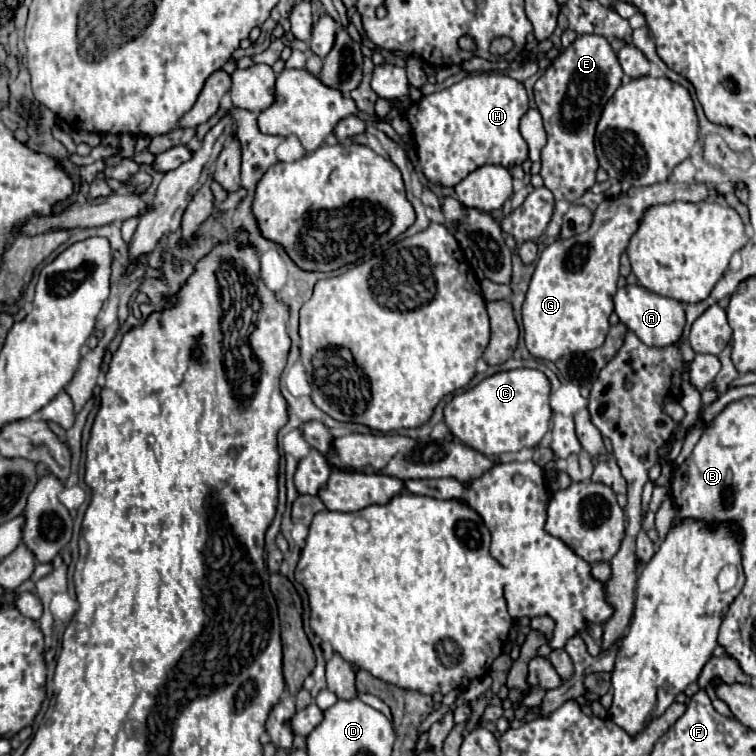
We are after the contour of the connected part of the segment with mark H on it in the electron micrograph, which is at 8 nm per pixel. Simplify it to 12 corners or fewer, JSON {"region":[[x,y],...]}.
{"region":[[474,75],[402,115],[426,179],[528,159],[522,83]]}

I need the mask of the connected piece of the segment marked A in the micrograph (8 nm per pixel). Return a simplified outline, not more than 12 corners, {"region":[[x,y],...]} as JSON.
{"region":[[626,285],[620,321],[650,347],[682,337],[684,303]]}

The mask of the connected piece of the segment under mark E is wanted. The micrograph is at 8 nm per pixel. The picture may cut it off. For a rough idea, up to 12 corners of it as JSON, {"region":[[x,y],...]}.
{"region":[[578,35],[534,85],[542,179],[596,183],[594,129],[622,83],[608,39]]}

